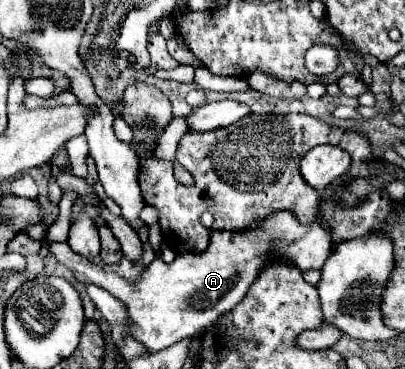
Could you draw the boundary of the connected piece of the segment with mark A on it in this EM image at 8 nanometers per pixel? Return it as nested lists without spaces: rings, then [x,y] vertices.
[[[321,199],[317,205],[317,217],[309,225],[303,225],[289,211],[279,211],[257,221],[253,227],[243,229],[243,233],[213,231],[209,247],[203,253],[177,253],[173,263],[163,263],[163,259],[155,257],[155,261],[151,261],[135,281],[127,281],[117,273],[107,273],[103,267],[73,253],[67,243],[49,243],[45,223],[27,225],[23,231],[31,239],[45,243],[49,253],[63,263],[77,281],[95,283],[121,299],[129,309],[133,337],[155,353],[181,339],[203,335],[245,299],[249,287],[267,265],[285,261],[295,265],[299,271],[321,269],[333,247],[331,233],[321,221],[323,203],[325,201]]]

